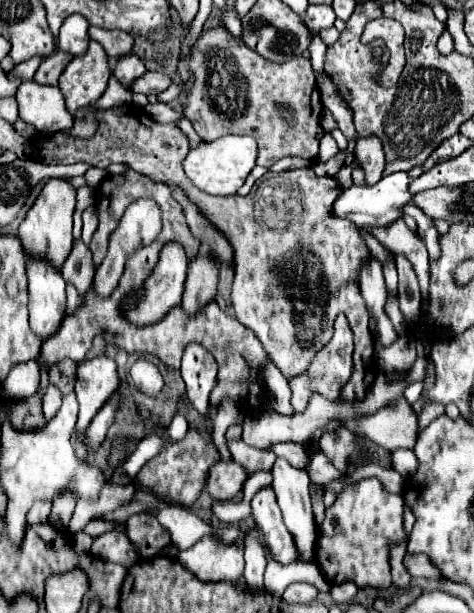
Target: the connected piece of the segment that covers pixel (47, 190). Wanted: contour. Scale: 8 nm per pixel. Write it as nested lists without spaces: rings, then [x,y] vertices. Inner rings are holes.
[[[52,178],[42,188],[38,200],[28,210],[24,222],[18,228],[18,236],[28,260],[44,260],[54,268],[62,268],[72,250],[72,214],[76,208],[76,188],[62,178]]]

